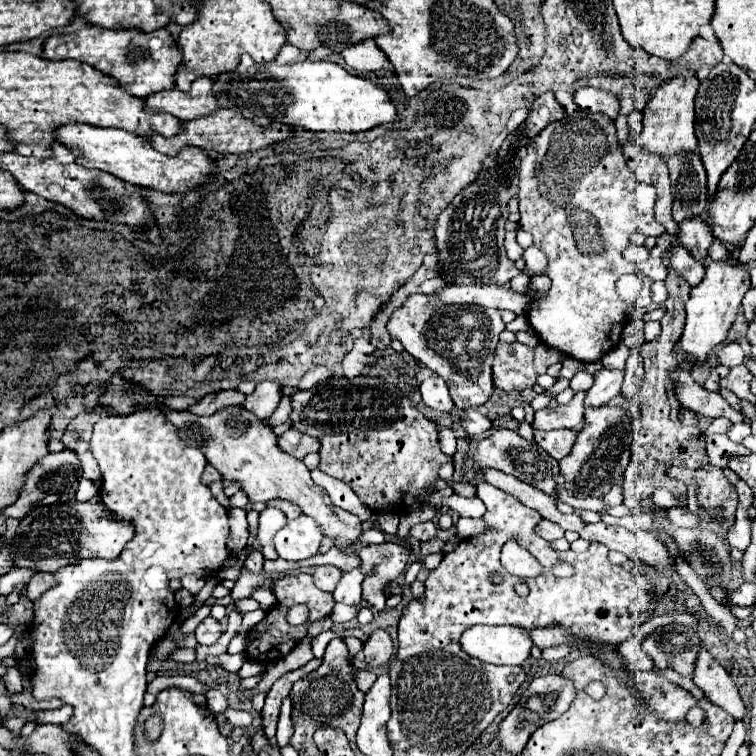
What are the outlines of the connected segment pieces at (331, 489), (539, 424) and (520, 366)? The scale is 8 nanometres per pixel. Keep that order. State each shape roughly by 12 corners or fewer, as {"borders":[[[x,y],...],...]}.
{"borders":[[[318,468],[310,475],[322,486],[335,506],[357,515],[371,517],[348,484]],[[586,392],[534,414],[534,428],[574,428],[584,420]],[[498,342],[494,386],[532,388],[562,356],[546,344]]]}

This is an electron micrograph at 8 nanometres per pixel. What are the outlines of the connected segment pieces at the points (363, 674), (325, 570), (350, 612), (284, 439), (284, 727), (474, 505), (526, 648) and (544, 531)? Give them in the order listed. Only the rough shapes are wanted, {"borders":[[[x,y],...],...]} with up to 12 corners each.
{"borders":[[[356,670],[354,678],[360,690],[368,691],[377,675]],[[318,566],[314,582],[334,592],[342,572],[336,566]],[[334,604],[330,618],[344,624],[356,616],[356,606]],[[296,428],[278,438],[278,446],[302,460],[320,450],[320,440]],[[290,697],[284,698],[278,718],[276,742],[286,746],[292,736]],[[453,494],[442,506],[460,517],[480,518],[486,512],[478,497]],[[472,626],[464,652],[522,666],[532,640],[518,626]],[[550,520],[538,524],[538,534],[548,542],[564,538],[564,530]]]}

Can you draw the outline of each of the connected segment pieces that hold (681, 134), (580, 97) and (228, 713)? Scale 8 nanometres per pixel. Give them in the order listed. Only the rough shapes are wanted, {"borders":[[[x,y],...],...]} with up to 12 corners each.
{"borders":[[[692,70],[662,82],[644,110],[638,146],[696,150]],[[594,86],[572,94],[582,110],[606,112],[616,120],[618,96]],[[227,708],[223,715],[236,727],[248,727],[253,715]]]}

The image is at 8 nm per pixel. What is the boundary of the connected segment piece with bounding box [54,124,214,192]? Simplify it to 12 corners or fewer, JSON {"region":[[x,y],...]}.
{"region":[[66,124],[54,134],[78,164],[160,192],[192,190],[210,156],[176,156],[126,130]]}

